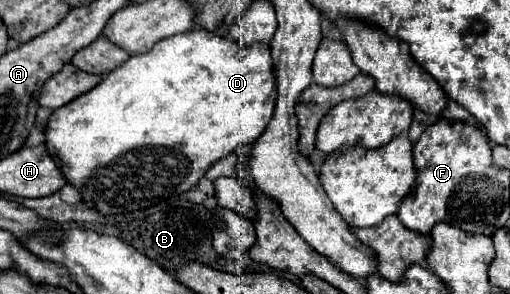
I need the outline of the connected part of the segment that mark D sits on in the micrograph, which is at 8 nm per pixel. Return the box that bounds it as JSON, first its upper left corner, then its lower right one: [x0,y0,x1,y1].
[47,28,277,214]

